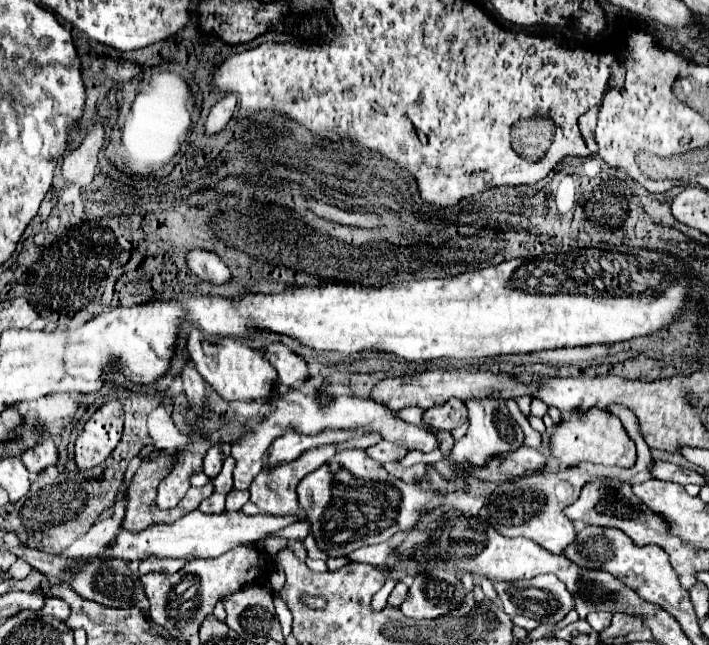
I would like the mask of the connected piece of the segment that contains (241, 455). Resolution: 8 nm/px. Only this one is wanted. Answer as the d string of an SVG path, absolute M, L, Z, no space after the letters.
M288 390L284 394L278 394L274 398L276 408L258 422L256 430L250 434L244 434L240 442L232 444L232 458L234 458L234 488L248 490L252 480L264 470L264 454L268 446L280 438L286 430L294 430L298 434L320 434L324 430L368 430L378 432L384 440L390 440L394 444L400 444L408 450L420 450L420 452L432 452L438 448L438 438L434 430L424 426L414 426L404 420L400 420L396 414L390 414L382 404L372 402L368 398L356 398L356 396L330 396L330 402L322 402L320 394L306 396L298 390Z

